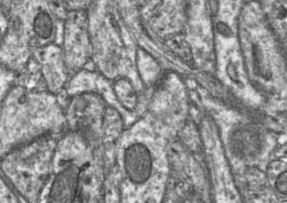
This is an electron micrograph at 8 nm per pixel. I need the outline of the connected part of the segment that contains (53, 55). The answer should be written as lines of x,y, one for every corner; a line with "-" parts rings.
55,42
42,47
37,47
32,53
34,58
41,66
43,79
47,84
47,91
56,94
70,78
70,73
63,60
63,49

